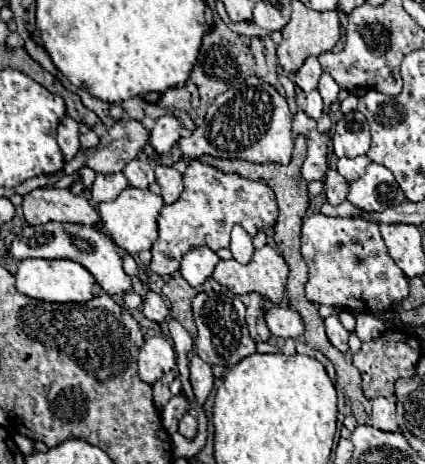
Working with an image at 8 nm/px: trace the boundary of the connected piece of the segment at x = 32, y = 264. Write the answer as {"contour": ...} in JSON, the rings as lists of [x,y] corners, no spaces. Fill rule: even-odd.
{"contour":[[[23,259],[17,263],[17,291],[51,303],[85,303],[93,297],[95,281],[91,273],[75,261],[67,259]]]}

